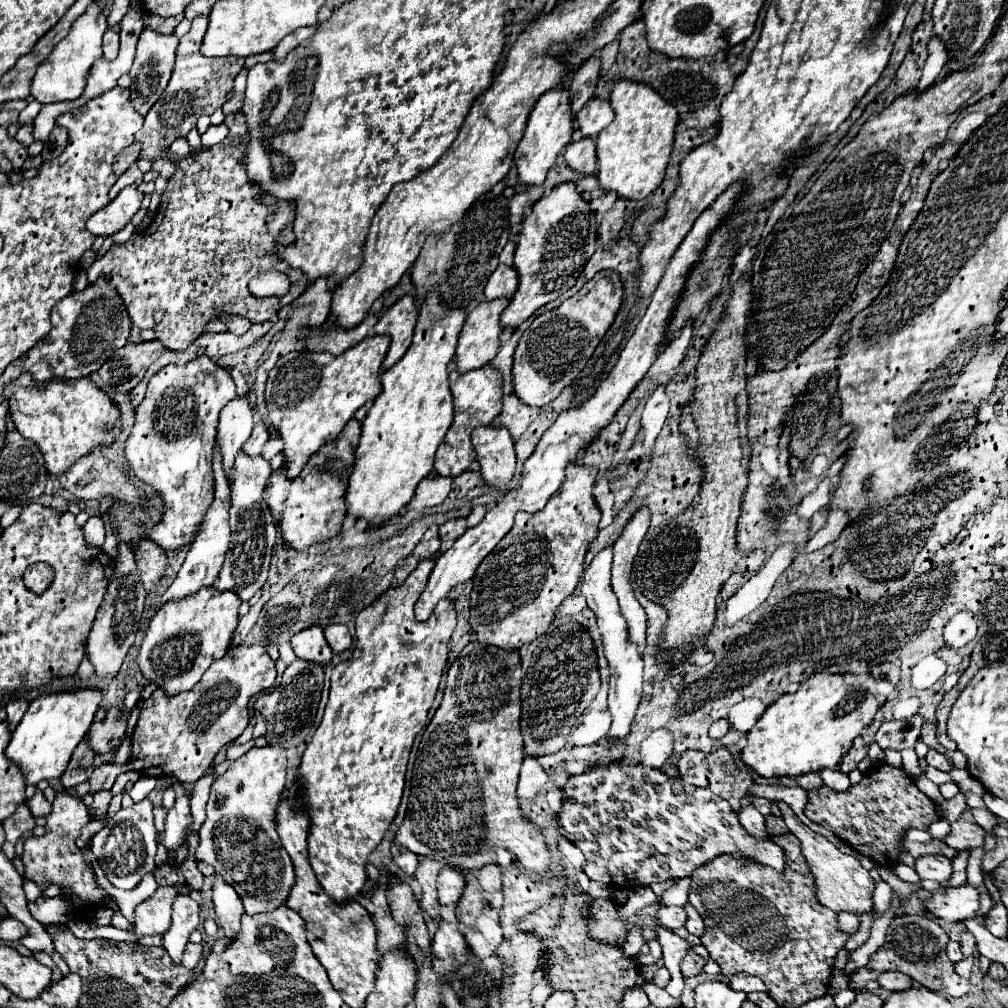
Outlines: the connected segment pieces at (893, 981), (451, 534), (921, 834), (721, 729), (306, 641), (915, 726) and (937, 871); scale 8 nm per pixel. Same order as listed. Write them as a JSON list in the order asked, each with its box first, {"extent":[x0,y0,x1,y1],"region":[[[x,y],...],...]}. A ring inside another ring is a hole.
[{"extent":[877,970,913,992],"region":[[[891,970],[891,972],[883,972],[883,974],[879,976],[877,982],[879,982],[881,988],[893,990],[893,992],[907,990],[909,986],[913,986],[913,980],[911,980],[907,974],[903,974],[903,972],[895,972],[895,970]]]},{"extent":[439,518,467,544],"region":[[[453,518],[453,520],[447,520],[445,524],[439,526],[439,536],[445,544],[457,540],[463,532],[467,530],[467,520],[465,518]]]},{"extent":[903,830,933,842],"region":[[[907,830],[903,840],[907,840],[907,842],[929,842],[933,838],[931,838],[931,834],[927,830]]]},{"extent":[709,718,729,740],"region":[[[725,718],[723,720],[715,720],[711,724],[711,728],[709,728],[709,736],[715,738],[715,740],[719,740],[719,738],[723,738],[727,734],[727,730],[729,730],[729,722]]]},{"extent":[291,626,333,666],"region":[[[311,626],[311,628],[305,628],[303,632],[295,634],[291,638],[291,648],[297,658],[309,660],[315,664],[323,664],[323,666],[327,666],[333,658],[333,650],[329,648],[329,644],[323,636],[323,630],[319,626]]]},{"extent":[875,714,923,750],"region":[[[915,714],[907,720],[883,722],[875,734],[875,740],[883,750],[887,750],[887,748],[893,748],[893,750],[913,748],[919,740],[921,724],[923,724],[923,718],[919,714]]]},{"extent":[915,856,951,882],"region":[[[919,856],[915,862],[915,872],[921,880],[945,882],[951,876],[951,860],[945,856]]]}]

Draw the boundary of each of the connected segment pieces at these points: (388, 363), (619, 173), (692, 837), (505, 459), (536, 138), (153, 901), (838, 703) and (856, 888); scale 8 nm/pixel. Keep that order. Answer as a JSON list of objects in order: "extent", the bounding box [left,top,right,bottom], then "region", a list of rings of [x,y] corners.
[{"extent":[375,294,417,370],"region":[[[411,294],[397,300],[391,308],[387,308],[381,318],[375,324],[375,334],[385,334],[391,338],[389,352],[381,364],[381,370],[389,370],[399,362],[399,358],[407,352],[411,338],[413,338],[413,326],[417,320],[417,306],[415,298]]]},{"extent":[597,80,677,200],"region":[[[621,80],[611,92],[615,120],[597,136],[597,180],[603,192],[615,192],[625,200],[647,198],[663,180],[671,154],[677,108],[665,102],[653,88]]]},{"extent":[559,762,785,888],"region":[[[609,762],[605,766],[593,766],[583,774],[575,774],[563,786],[563,808],[559,812],[559,824],[565,830],[567,840],[579,846],[587,858],[583,872],[601,884],[613,888],[635,888],[663,882],[667,878],[689,876],[701,864],[711,862],[721,854],[731,854],[739,860],[757,860],[781,872],[785,868],[783,850],[769,838],[751,838],[737,820],[729,802],[719,798],[707,788],[685,784],[681,778],[669,778],[663,770],[647,766],[619,766]]]},{"extent":[471,426,515,490],"region":[[[483,426],[475,428],[471,436],[481,466],[481,478],[491,490],[505,488],[515,472],[515,450],[507,428]]]},{"extent":[513,86,573,186],"region":[[[557,86],[549,92],[543,92],[531,110],[527,118],[527,128],[523,132],[523,138],[517,144],[517,150],[513,154],[513,162],[519,172],[519,180],[525,186],[541,186],[545,182],[545,176],[549,168],[555,164],[559,152],[569,144],[573,134],[573,118],[569,112],[569,98],[567,92],[563,92],[567,86]]]},{"extent":[133,886,177,938],"region":[[[173,886],[159,888],[151,898],[141,902],[135,908],[135,928],[133,934],[137,938],[163,934],[171,924],[173,898],[177,890]]]},{"extent":[741,672,897,776],"region":[[[819,672],[805,680],[797,692],[783,694],[771,704],[747,734],[741,760],[759,776],[799,776],[819,770],[837,770],[841,756],[853,740],[873,722],[875,712],[893,696],[897,684],[865,674]]]},{"extent":[775,802,875,914],"region":[[[775,802],[777,808],[781,810],[781,816],[787,824],[787,828],[799,838],[801,842],[801,852],[809,864],[809,870],[813,874],[813,880],[815,880],[815,894],[817,894],[817,900],[839,912],[839,910],[851,910],[855,914],[861,914],[861,912],[869,912],[873,908],[871,904],[871,892],[875,888],[873,884],[873,878],[869,876],[869,872],[859,864],[859,860],[855,856],[847,856],[843,854],[835,844],[831,844],[827,838],[823,838],[821,834],[813,832],[809,826],[805,826],[797,816],[795,812],[785,804],[785,802]]]}]

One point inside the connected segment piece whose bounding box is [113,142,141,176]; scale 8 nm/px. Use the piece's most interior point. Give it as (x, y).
(129, 155)

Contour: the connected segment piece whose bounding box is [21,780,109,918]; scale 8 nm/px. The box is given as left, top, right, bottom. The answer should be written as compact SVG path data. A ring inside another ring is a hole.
M53 780L51 786L57 790L57 798L53 800L53 812L47 816L45 834L29 836L25 840L25 852L21 856L25 864L25 876L33 880L39 888L47 888L49 884L57 884L61 888L61 898L73 904L73 912L81 912L83 918L93 918L97 904L105 904L107 892L97 884L93 866L85 860L89 848L79 848L75 842L81 838L81 828L91 822L91 814L85 802L77 796L69 796L63 792L61 782Z

